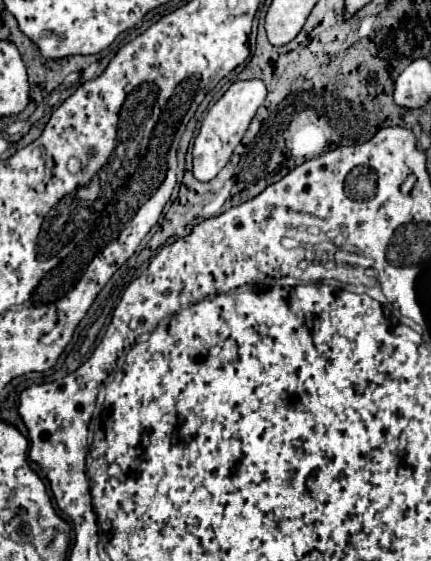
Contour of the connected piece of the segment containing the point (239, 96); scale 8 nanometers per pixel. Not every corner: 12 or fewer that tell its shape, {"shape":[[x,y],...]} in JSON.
{"shape":[[262,80],[234,82],[208,110],[194,176],[226,166],[266,98]]}

